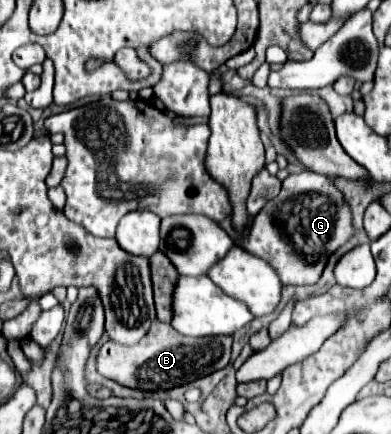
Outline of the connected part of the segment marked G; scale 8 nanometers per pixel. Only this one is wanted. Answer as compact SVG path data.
M303 170L283 180L279 196L269 200L251 222L249 232L239 236L239 246L271 262L283 284L303 286L319 282L329 256L353 234L353 214L337 184L323 174Z

